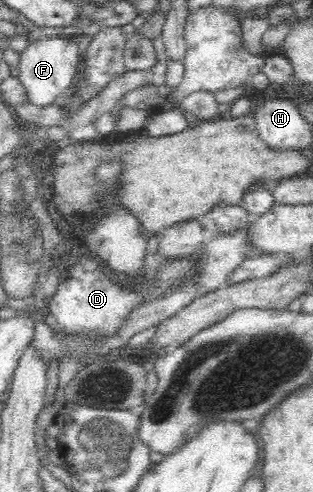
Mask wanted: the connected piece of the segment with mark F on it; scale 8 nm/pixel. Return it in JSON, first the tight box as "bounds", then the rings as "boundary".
{"bounds":[18,33,84,106],"boundary":[[[41,33],[37,42],[28,44],[20,54],[18,77],[25,86],[29,102],[39,106],[51,104],[53,99],[57,99],[57,96],[67,91],[69,85],[73,85],[75,72],[82,64],[81,54],[84,54],[84,40],[77,35],[47,36]]]}

